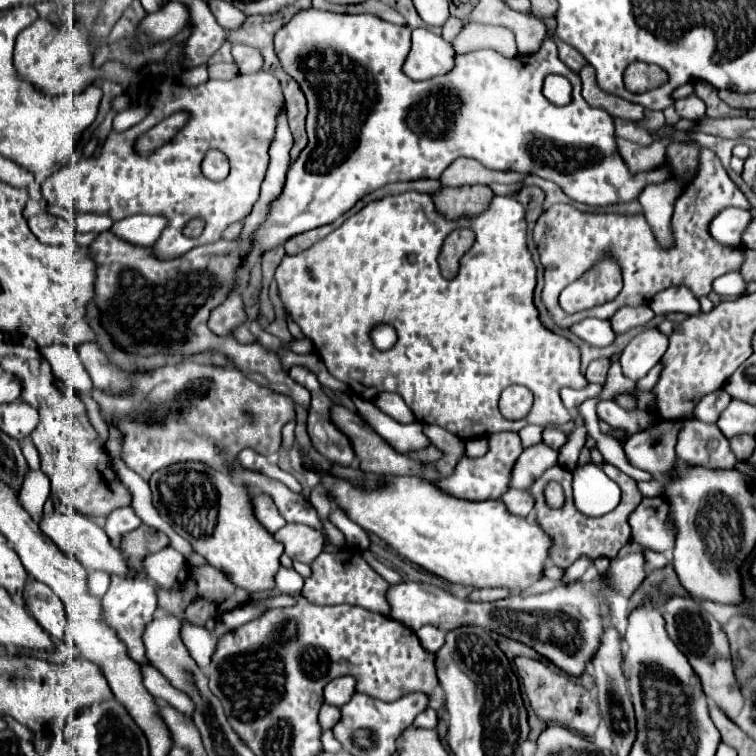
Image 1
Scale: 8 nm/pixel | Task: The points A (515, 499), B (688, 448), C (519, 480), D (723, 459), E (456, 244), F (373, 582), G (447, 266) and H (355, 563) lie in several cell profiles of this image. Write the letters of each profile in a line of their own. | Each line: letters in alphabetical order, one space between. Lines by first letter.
A
B D
C
E G
F H

